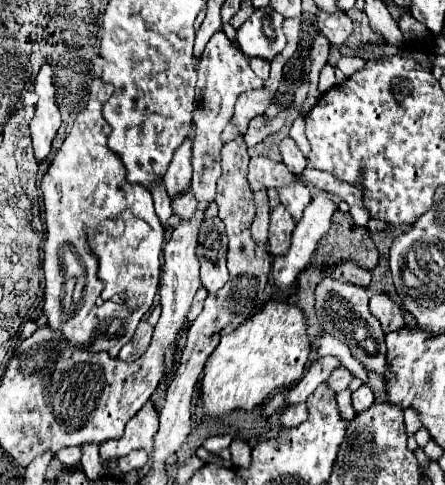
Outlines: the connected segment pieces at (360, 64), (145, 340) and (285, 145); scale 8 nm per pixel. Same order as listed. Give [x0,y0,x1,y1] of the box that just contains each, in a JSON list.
[[336,56,364,76],[118,320,154,362],[280,138,308,174]]

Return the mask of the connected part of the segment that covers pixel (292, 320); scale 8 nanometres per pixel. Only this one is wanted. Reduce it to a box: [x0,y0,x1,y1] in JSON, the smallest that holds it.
[200,300,310,418]

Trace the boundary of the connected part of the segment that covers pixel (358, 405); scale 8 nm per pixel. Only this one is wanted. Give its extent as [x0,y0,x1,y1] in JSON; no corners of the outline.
[352,384,374,412]

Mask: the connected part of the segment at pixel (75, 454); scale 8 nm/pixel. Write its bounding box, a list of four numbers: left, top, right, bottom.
[56,446,80,466]

